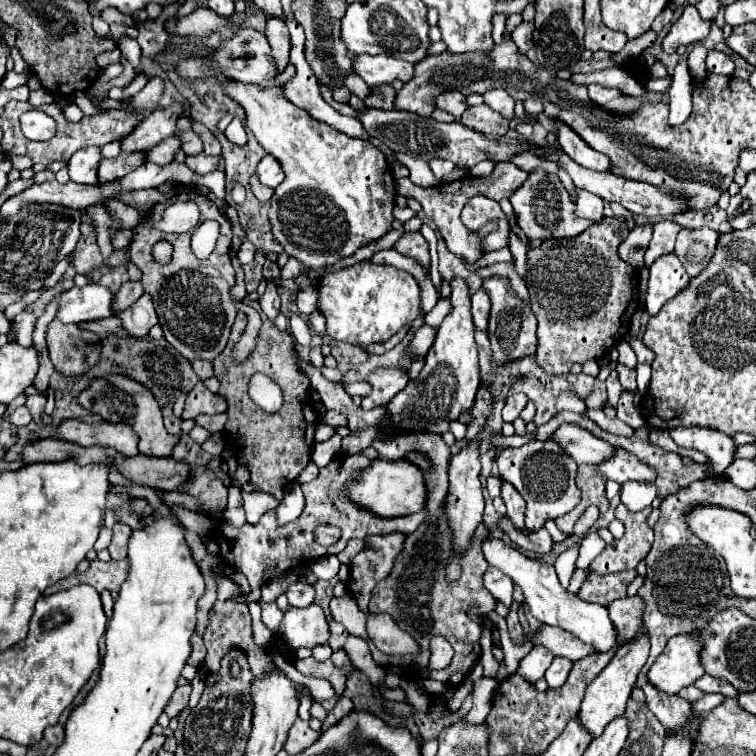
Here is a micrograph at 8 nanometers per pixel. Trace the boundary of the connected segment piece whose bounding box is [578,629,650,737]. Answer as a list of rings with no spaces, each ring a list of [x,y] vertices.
[[[642,629],[640,633],[636,633],[636,643],[624,643],[616,655],[612,657],[612,661],[608,663],[608,667],[588,685],[586,689],[586,695],[584,695],[584,701],[582,701],[582,707],[580,707],[580,713],[578,713],[578,719],[580,723],[594,735],[598,737],[604,727],[618,715],[624,713],[626,709],[626,701],[630,699],[630,693],[636,685],[636,677],[640,673],[640,669],[644,667],[646,659],[648,659],[648,653],[650,653],[650,637],[648,637],[648,631]]]

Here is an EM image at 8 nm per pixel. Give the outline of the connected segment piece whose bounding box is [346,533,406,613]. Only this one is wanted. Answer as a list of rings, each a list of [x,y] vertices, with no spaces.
[[[390,533],[390,535],[370,535],[366,541],[366,549],[362,549],[350,565],[350,577],[346,587],[350,595],[356,599],[360,611],[368,613],[368,603],[372,597],[372,589],[378,581],[384,581],[394,567],[394,559],[402,551],[406,535]]]

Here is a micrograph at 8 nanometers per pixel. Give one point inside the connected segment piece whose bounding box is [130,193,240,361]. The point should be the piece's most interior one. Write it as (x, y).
(192, 298)

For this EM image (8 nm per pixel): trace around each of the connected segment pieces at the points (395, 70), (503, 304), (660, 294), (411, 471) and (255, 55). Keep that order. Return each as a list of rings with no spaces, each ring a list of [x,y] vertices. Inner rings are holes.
[[[358,55],[354,57],[352,67],[354,73],[358,73],[370,87],[392,83],[394,79],[402,79],[406,83],[414,73],[412,63],[392,59],[390,55]]]
[[[492,275],[482,281],[482,287],[486,289],[492,311],[490,311],[490,341],[492,341],[492,355],[496,363],[512,361],[516,357],[534,355],[536,353],[536,317],[532,315],[530,307],[516,295],[510,281],[500,275]]]
[[[674,253],[662,255],[650,265],[648,293],[646,293],[646,311],[656,315],[668,299],[672,299],[678,291],[682,291],[690,281],[690,275],[684,271],[680,259]]]
[[[374,459],[368,469],[360,471],[358,477],[346,485],[346,495],[360,507],[370,509],[380,517],[412,515],[424,509],[428,497],[424,487],[424,475],[420,475],[420,469],[414,463],[408,463],[404,459],[398,459],[396,463],[388,459]]]
[[[240,29],[234,33],[232,41],[220,45],[220,49],[216,49],[214,55],[210,57],[210,67],[202,67],[202,63],[196,59],[186,59],[176,65],[176,71],[180,77],[186,77],[186,79],[198,79],[198,77],[212,75],[216,79],[226,77],[226,79],[234,79],[240,83],[262,83],[262,81],[274,83],[280,77],[276,63],[272,63],[272,49],[266,37],[252,29]]]

